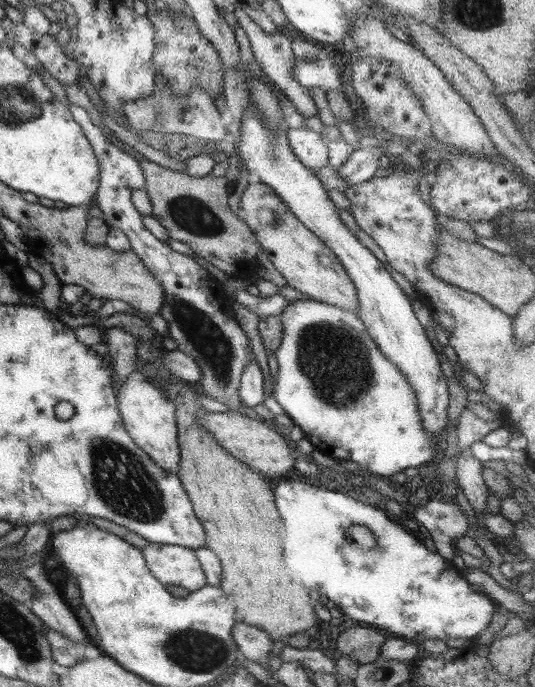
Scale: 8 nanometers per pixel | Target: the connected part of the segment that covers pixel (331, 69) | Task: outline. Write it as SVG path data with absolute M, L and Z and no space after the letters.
M333 54L325 55L322 59L314 62L298 60L294 74L296 80L310 90L311 88L321 88L326 92L331 89L342 92L340 73L336 68Z

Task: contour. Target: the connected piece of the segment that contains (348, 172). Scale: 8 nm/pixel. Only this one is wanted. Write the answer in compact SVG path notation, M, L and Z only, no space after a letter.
M366 147L354 151L341 167L338 174L345 180L346 185L362 184L375 180L374 174L378 170L379 158L384 149Z

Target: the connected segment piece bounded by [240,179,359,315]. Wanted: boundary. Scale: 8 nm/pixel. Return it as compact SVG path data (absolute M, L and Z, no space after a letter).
M250 181L240 198L242 218L261 244L264 252L278 272L286 278L286 284L300 290L312 300L342 308L356 315L359 310L357 290L350 275L334 255L318 239L266 184Z

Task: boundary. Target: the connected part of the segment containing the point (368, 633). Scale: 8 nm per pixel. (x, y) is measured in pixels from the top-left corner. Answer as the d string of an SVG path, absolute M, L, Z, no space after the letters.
M346 626L337 638L337 650L348 654L360 665L370 664L381 656L382 643L389 638L388 634L372 627Z

